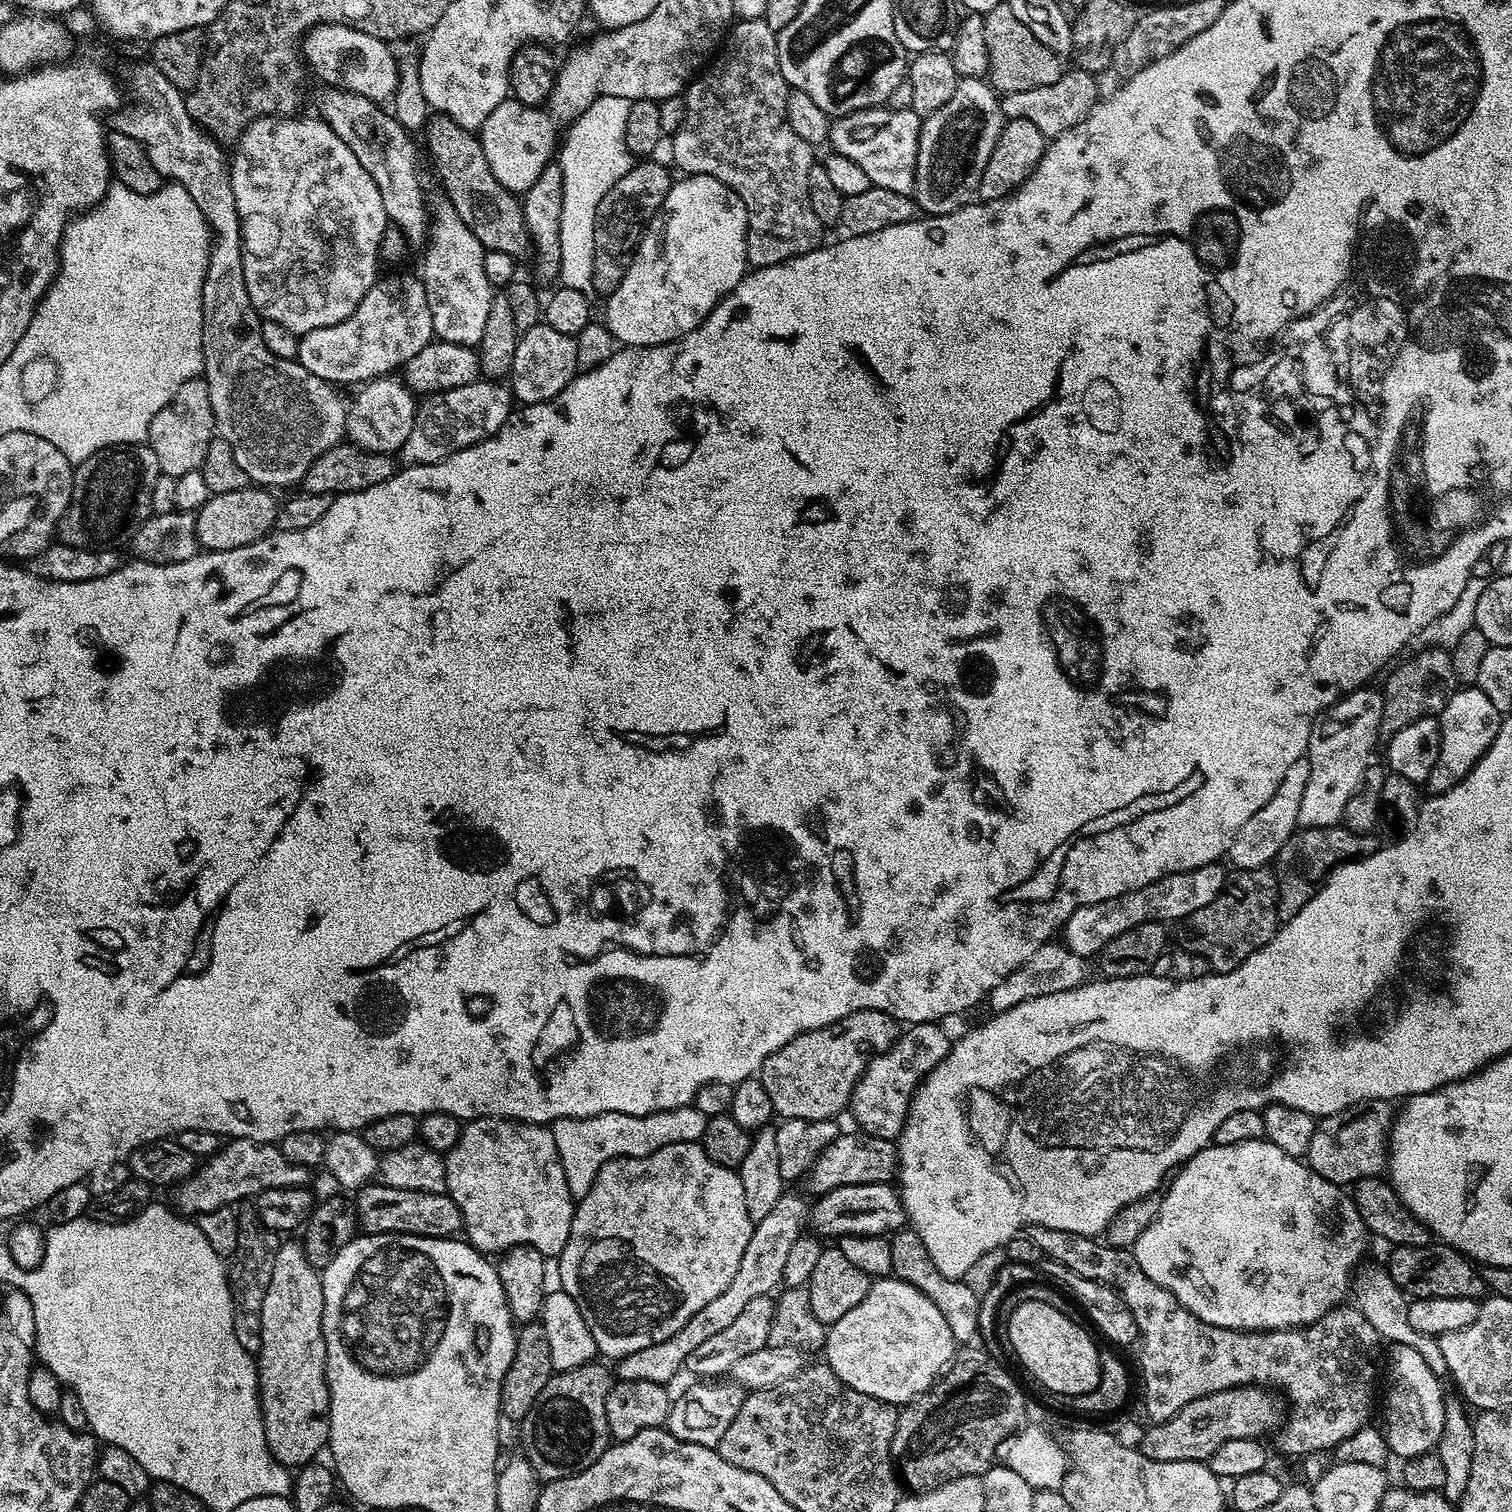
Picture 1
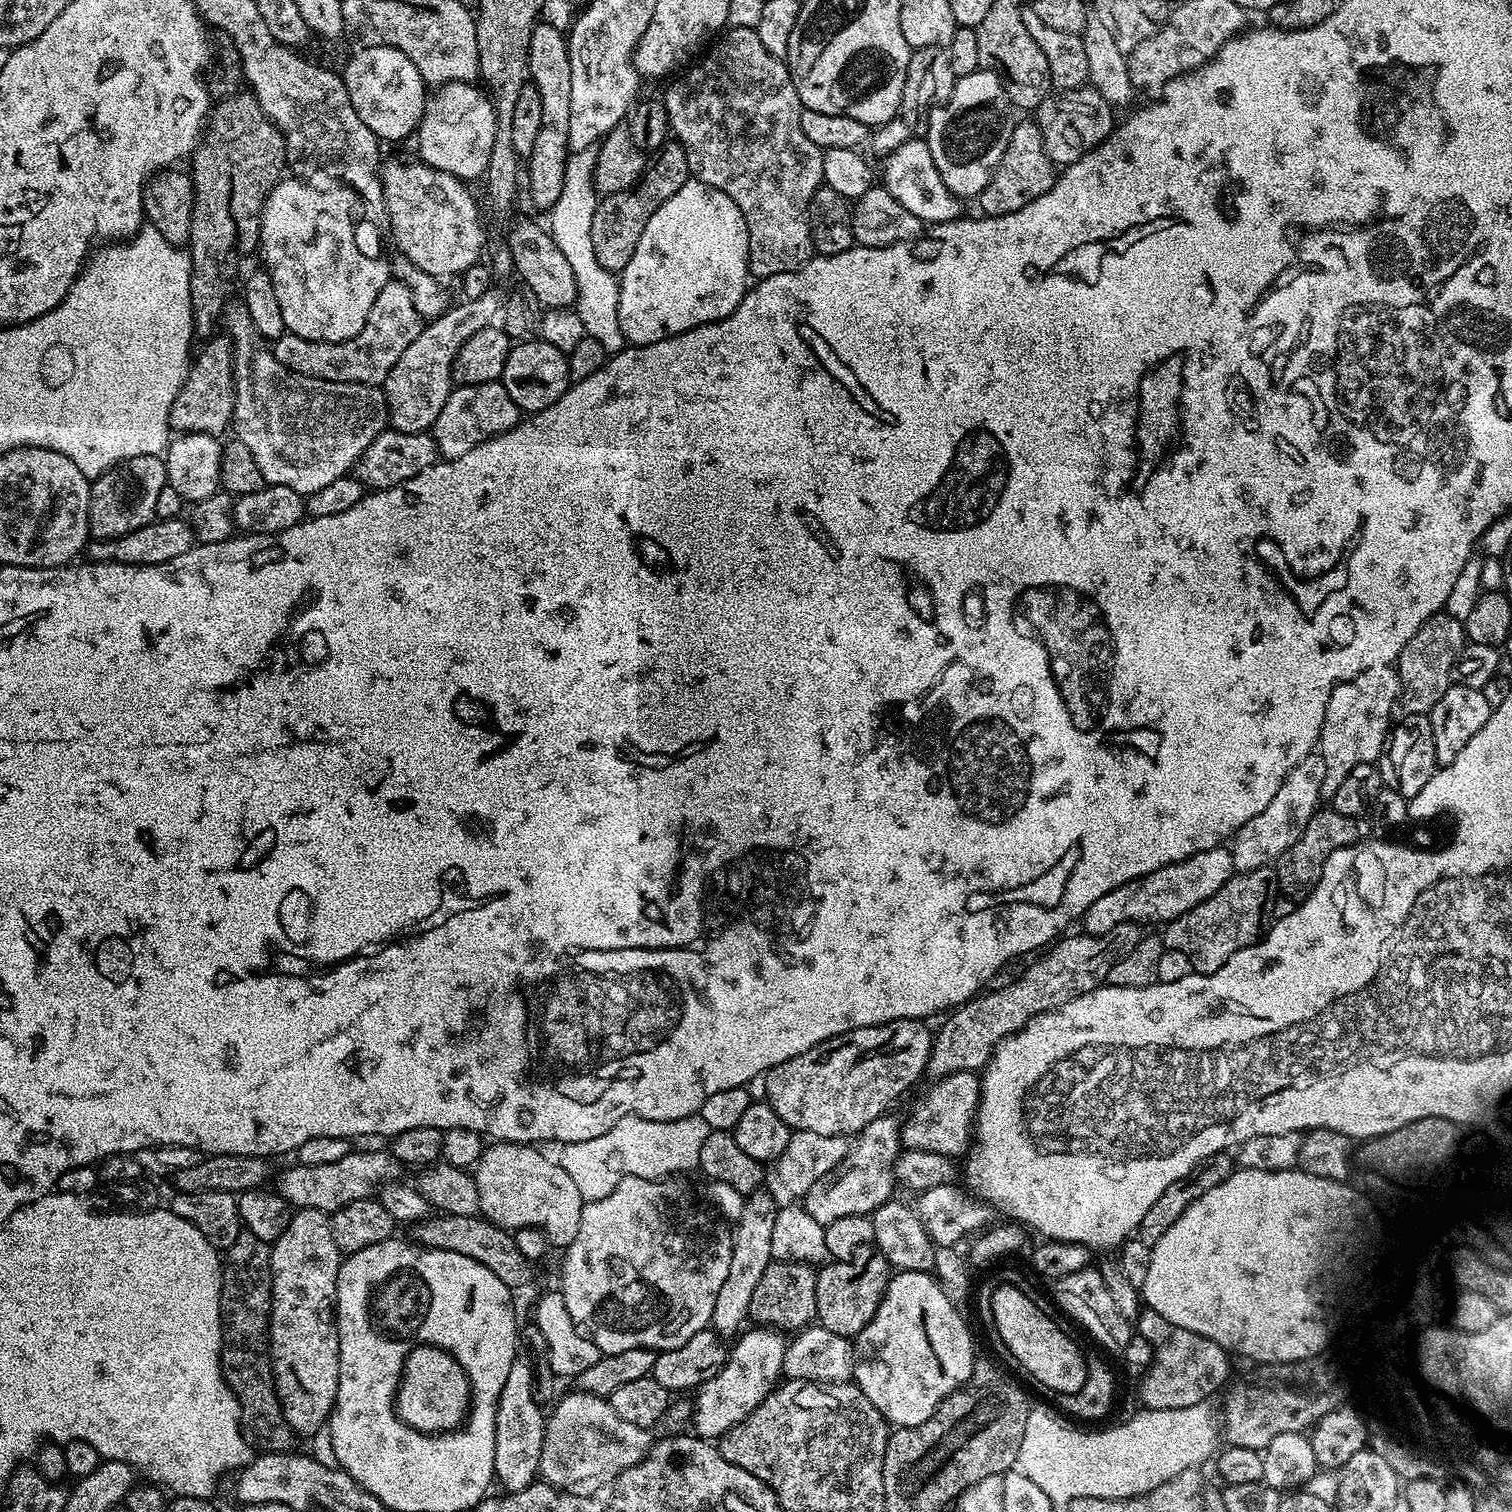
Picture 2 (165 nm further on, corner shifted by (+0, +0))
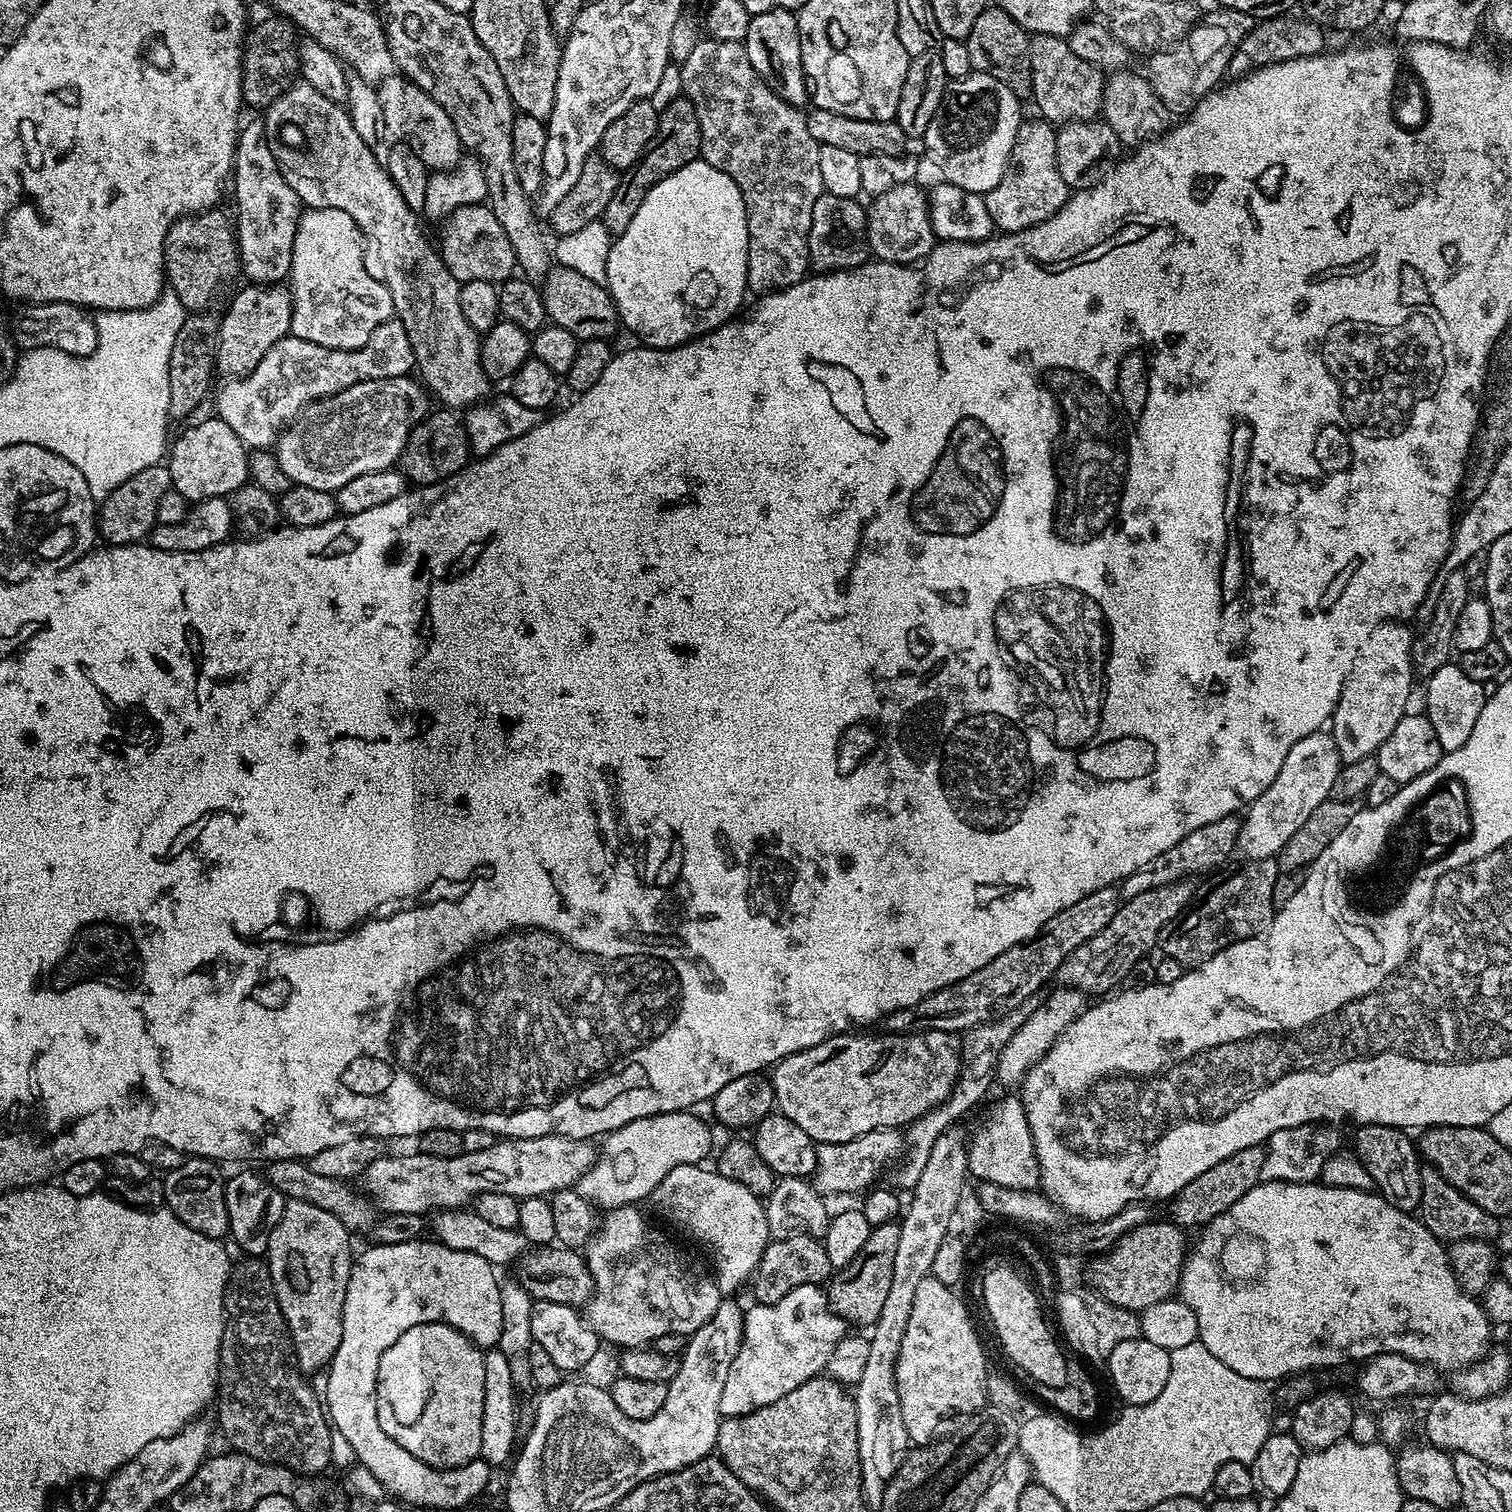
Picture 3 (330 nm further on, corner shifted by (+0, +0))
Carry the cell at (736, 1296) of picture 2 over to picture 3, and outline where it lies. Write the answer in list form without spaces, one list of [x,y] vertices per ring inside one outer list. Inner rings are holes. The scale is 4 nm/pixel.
[[[732,1298],[721,1299],[714,1318],[687,1337],[679,1357],[678,1374],[667,1383],[666,1406],[662,1406],[654,1418],[626,1418],[626,1414],[614,1406],[614,1398],[607,1387],[562,1382],[541,1395],[544,1397],[536,1404],[536,1421],[530,1424],[526,1434],[554,1434],[554,1426],[558,1426],[554,1420],[588,1416],[594,1440],[606,1440],[606,1452],[616,1454],[618,1464],[614,1466],[612,1494],[608,1496],[615,1504],[642,1482],[655,1480],[663,1472],[685,1468],[713,1455],[722,1419],[722,1386],[726,1386],[730,1362],[734,1362],[734,1354],[738,1354],[738,1346],[744,1337],[744,1312],[734,1301]]]

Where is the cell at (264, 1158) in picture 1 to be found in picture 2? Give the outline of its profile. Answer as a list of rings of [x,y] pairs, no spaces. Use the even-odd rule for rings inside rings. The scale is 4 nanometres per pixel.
[[[353,1150],[346,1154],[346,1158],[338,1158],[338,1162],[326,1166],[306,1166],[299,1162],[293,1165],[293,1168],[286,1169],[280,1176],[280,1197],[287,1200],[293,1209],[313,1208],[327,1214],[342,1210],[342,1206],[355,1200],[369,1199],[381,1185],[391,1181],[398,1171],[397,1165],[387,1151]]]

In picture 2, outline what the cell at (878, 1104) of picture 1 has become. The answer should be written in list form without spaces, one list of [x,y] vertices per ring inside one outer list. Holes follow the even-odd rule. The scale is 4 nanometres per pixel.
[[[952,1072],[939,1077],[925,1096],[912,1104],[912,1113],[903,1117],[900,1138],[905,1149],[913,1148],[930,1154],[953,1158],[969,1151],[974,1136],[976,1111],[980,1105],[980,1076],[976,1072]]]

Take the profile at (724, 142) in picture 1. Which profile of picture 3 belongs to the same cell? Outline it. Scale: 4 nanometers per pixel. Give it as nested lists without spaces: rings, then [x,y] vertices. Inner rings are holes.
[[[703,38],[688,52],[680,68],[683,95],[694,106],[702,130],[700,156],[714,170],[730,174],[742,190],[748,211],[748,292],[757,297],[781,292],[809,275],[808,235],[814,202],[824,193],[822,173],[818,171],[820,143],[806,126],[806,115],[797,105],[787,104],[774,94],[765,80],[750,66],[750,58],[741,42],[718,42]]]

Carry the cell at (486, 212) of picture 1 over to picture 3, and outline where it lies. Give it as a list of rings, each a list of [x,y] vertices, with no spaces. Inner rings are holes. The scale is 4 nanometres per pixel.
[[[556,266],[549,271],[542,288],[544,309],[553,325],[568,330],[580,342],[586,340],[611,341],[616,328],[621,327],[616,303],[612,300],[607,287],[599,280],[591,280],[574,270]]]

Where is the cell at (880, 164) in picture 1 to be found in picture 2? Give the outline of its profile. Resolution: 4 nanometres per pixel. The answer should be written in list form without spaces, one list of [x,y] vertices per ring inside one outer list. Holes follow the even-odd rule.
[[[927,139],[907,140],[905,144],[898,146],[898,150],[883,157],[882,164],[884,189],[894,194],[894,198],[898,198],[898,202],[902,202],[902,206],[906,206],[906,210],[910,210],[910,214],[917,216],[925,225],[935,226],[945,224],[948,220],[961,219],[961,197],[954,195],[946,186],[946,182],[942,182],[942,174],[938,174],[938,166],[934,166],[934,158],[930,158]]]

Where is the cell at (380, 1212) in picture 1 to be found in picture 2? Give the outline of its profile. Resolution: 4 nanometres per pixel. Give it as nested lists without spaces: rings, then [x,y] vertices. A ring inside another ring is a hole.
[[[429,1214],[424,1219],[411,1225],[411,1239],[425,1248],[450,1250],[458,1254],[466,1254],[466,1258],[474,1258],[482,1262],[509,1288],[519,1289],[519,1284],[524,1284],[532,1276],[533,1261],[523,1256],[516,1245],[515,1235],[509,1229],[485,1220],[483,1215],[475,1216],[446,1216],[443,1214]]]

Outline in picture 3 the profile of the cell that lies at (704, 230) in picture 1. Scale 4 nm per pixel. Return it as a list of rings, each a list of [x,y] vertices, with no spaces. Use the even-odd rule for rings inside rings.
[[[697,158],[694,162],[674,170],[674,174],[658,181],[648,191],[646,198],[642,198],[638,214],[630,218],[630,226],[626,226],[624,233],[612,240],[612,249],[608,251],[605,279],[607,290],[616,303],[616,312],[620,315],[621,325],[625,329],[628,327],[640,339],[637,341],[643,342],[649,348],[679,348],[680,345],[697,340],[698,337],[729,323],[739,313],[736,311],[739,310],[740,303],[748,292],[748,211],[744,205],[742,190],[738,190],[734,178],[730,178],[730,174],[722,174],[722,170],[714,170],[714,166],[710,166],[702,158]]]

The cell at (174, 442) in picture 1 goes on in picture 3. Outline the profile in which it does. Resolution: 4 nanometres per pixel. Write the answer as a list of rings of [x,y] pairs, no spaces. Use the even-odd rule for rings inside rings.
[[[249,283],[228,304],[216,329],[215,371],[224,378],[248,376],[262,362],[266,350],[292,330],[292,294],[283,283],[258,285]]]

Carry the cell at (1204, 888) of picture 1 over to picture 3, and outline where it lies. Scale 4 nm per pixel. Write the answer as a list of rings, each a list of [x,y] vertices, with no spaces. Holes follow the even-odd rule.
[[[1239,815],[1227,816],[1218,822],[1210,822],[1210,826],[1202,826],[1202,830],[1194,830],[1189,836],[1182,838],[1182,842],[1178,842],[1178,846],[1170,846],[1170,850],[1166,850],[1166,854],[1158,854],[1158,858],[1154,858],[1154,862],[1150,862],[1145,868],[1140,868],[1125,878],[1119,885],[1121,897],[1129,900],[1138,894],[1146,894],[1146,890],[1175,884],[1177,880],[1199,877],[1199,872],[1209,871],[1208,873],[1211,873],[1213,870],[1219,869],[1225,863],[1223,860],[1231,854],[1232,848],[1234,852],[1237,847],[1241,823]]]

